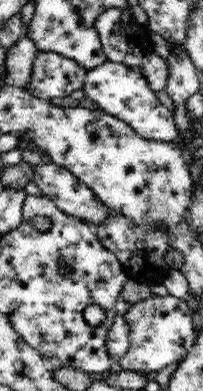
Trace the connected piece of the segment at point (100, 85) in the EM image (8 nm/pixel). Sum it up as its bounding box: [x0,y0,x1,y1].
[82,59,182,142]

